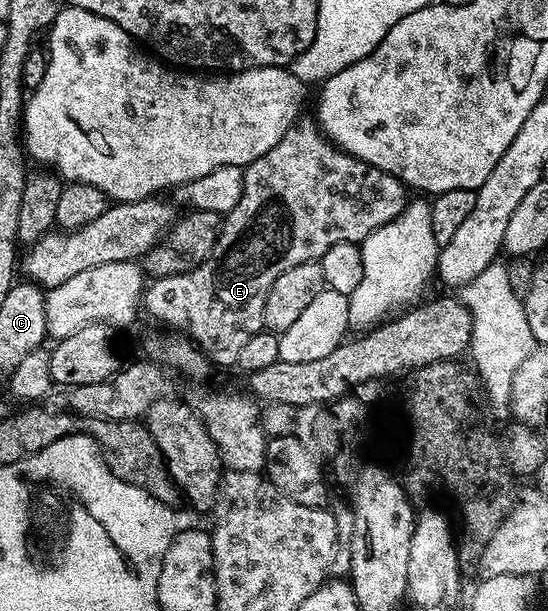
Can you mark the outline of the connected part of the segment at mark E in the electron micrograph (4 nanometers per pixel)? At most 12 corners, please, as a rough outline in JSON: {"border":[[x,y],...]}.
{"border":[[311,118],[142,307],[231,368],[286,269],[410,202]]}

